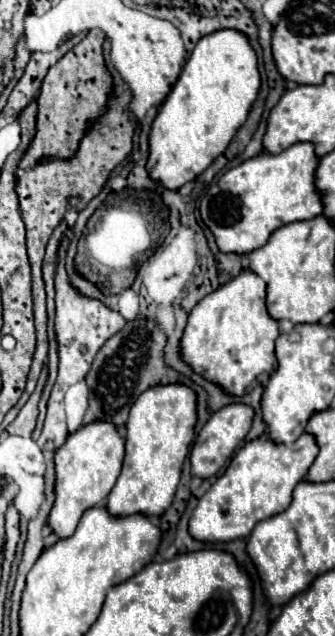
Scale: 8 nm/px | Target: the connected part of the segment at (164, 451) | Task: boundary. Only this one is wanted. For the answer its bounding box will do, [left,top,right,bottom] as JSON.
[106,383,196,515]

